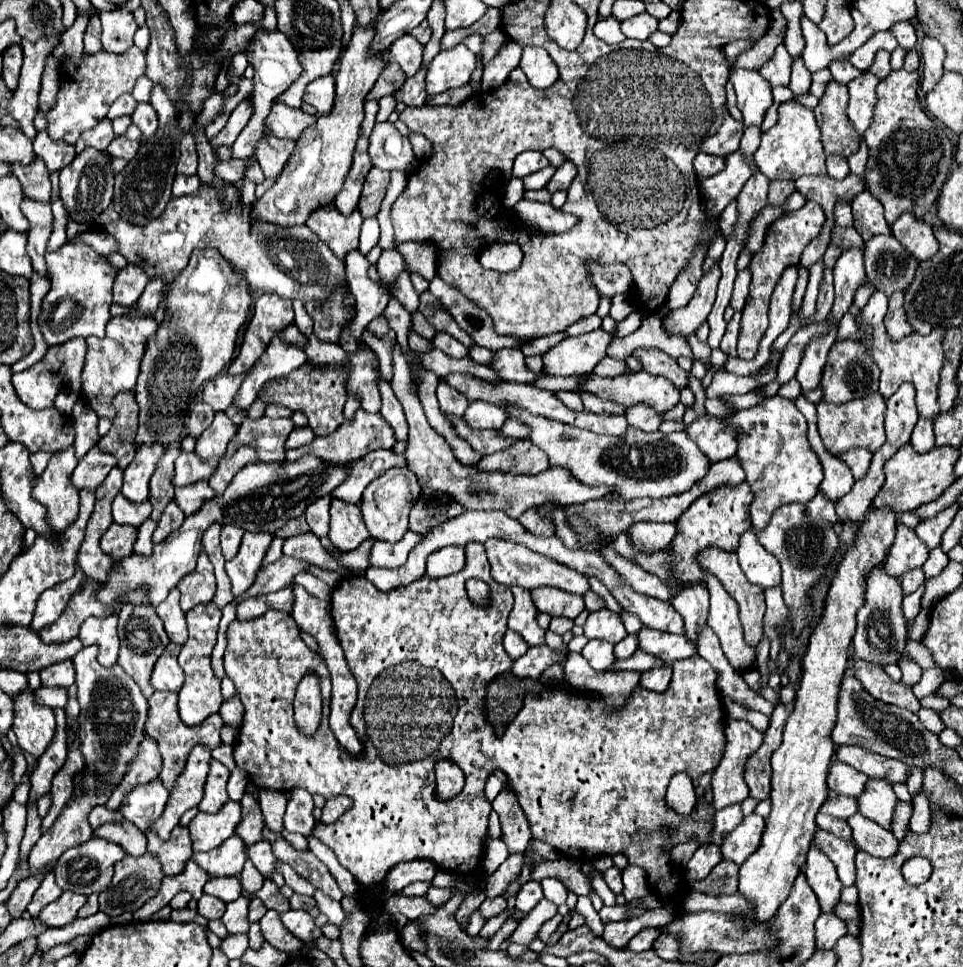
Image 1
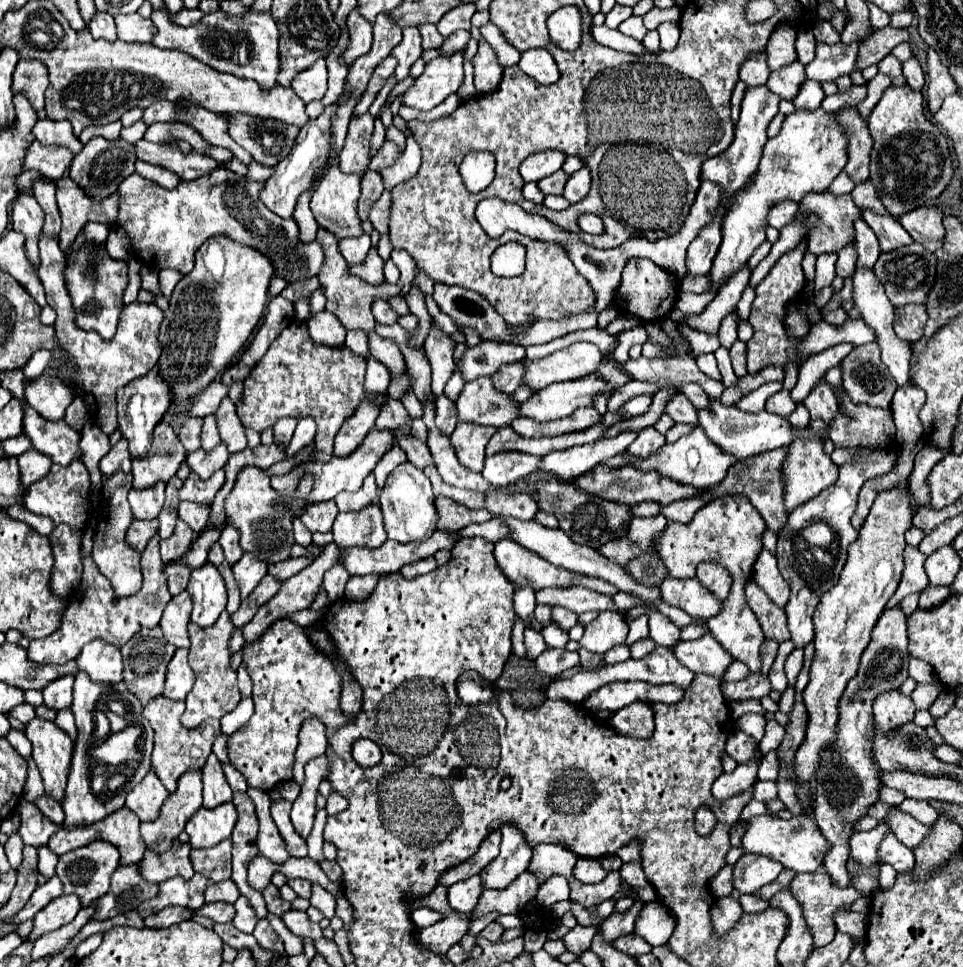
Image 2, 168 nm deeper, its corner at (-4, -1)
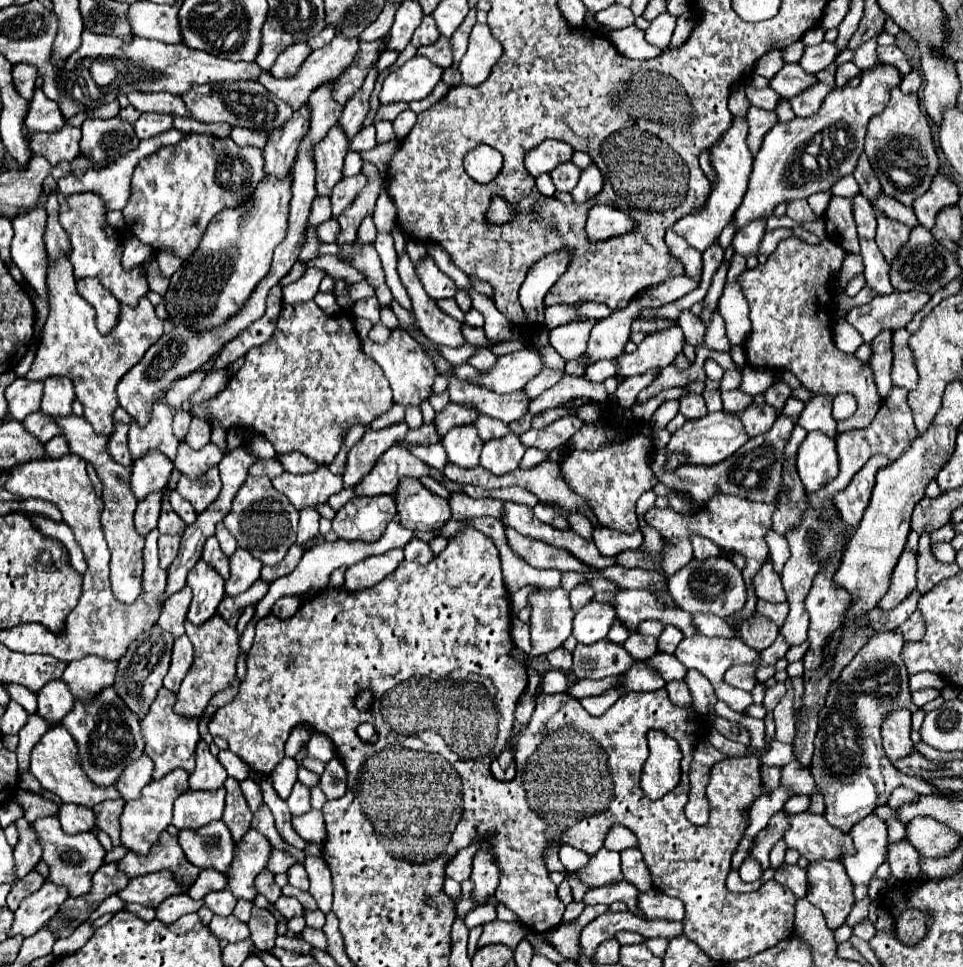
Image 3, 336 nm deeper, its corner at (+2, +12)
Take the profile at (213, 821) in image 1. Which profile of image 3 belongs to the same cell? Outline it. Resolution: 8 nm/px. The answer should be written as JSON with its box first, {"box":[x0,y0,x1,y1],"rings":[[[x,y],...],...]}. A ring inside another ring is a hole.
{"box":[173,789,225,829],"rings":[[[225,789],[217,791],[185,791],[173,809],[173,825],[177,829],[199,829],[209,821],[221,819],[225,805]]]}

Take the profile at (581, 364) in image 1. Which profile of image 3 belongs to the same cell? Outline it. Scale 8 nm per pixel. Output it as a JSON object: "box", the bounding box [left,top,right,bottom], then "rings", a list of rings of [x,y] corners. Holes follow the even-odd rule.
{"box":[477,347,543,393],"rings":[[[525,347],[497,359],[493,371],[483,371],[477,385],[497,393],[513,393],[525,387],[543,369],[541,357],[533,347]]]}

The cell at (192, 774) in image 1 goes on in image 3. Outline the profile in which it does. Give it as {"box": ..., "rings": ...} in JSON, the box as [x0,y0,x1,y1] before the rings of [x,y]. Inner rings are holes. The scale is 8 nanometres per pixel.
{"box":[121,769,189,855],"rings":[[[175,769],[169,775],[161,777],[159,781],[147,783],[145,789],[141,791],[141,799],[125,803],[125,809],[121,813],[121,845],[123,847],[127,847],[129,851],[139,853],[139,855],[149,853],[149,849],[157,841],[159,833],[165,831],[167,825],[171,823],[171,811],[173,811],[175,799],[189,789],[187,779],[189,779],[187,771]]]}

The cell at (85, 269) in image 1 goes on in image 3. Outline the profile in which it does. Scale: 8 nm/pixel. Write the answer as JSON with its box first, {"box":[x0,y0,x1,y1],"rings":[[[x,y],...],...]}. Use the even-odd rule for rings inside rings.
{"box":[77,279,121,333],"rings":[[[79,279],[77,291],[81,297],[85,297],[97,311],[97,329],[101,333],[109,333],[119,319],[121,303],[113,297],[111,291],[107,291],[99,279]]]}

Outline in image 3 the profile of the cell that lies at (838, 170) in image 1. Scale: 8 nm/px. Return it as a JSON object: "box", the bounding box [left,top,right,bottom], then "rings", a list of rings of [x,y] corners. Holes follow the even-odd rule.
{"box":[833,175,859,199],"rings":[[[851,175],[839,179],[835,185],[833,185],[833,195],[837,197],[847,197],[847,199],[853,199],[857,193],[859,193],[859,183],[851,179]]]}

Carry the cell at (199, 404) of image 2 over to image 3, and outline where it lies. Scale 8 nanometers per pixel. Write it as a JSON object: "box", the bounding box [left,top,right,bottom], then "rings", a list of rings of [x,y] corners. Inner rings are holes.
{"box":[163,371,205,411],"rings":[[[195,371],[191,375],[183,377],[183,379],[177,379],[177,383],[173,383],[173,387],[169,387],[169,391],[165,391],[163,399],[167,401],[167,405],[171,409],[177,409],[179,411],[181,405],[189,399],[189,395],[195,393],[201,387],[203,379],[205,379],[205,373],[203,371]]]}

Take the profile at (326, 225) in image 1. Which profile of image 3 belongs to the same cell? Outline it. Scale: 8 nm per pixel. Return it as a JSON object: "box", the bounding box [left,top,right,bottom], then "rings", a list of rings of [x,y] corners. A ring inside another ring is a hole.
{"box":[313,125,349,195],"rings":[[[341,125],[329,129],[329,135],[317,147],[313,147],[313,159],[317,169],[317,195],[331,195],[331,189],[343,179],[343,161],[349,151],[349,139]]]}

